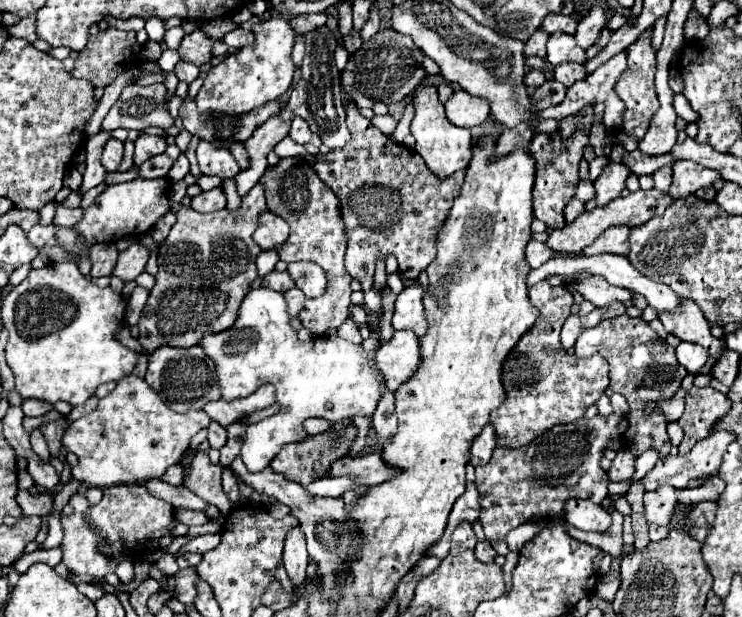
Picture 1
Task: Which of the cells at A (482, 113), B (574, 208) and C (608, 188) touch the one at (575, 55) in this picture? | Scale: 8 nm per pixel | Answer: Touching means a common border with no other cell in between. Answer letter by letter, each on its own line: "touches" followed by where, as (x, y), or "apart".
A: apart
B: apart
C: apart

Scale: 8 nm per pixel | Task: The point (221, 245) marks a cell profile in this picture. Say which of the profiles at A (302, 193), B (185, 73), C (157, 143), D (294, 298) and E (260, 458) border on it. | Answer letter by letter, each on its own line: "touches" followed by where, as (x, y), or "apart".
A: touches (264, 195)
B: apart
C: apart
D: apart
E: touches (227, 327)

